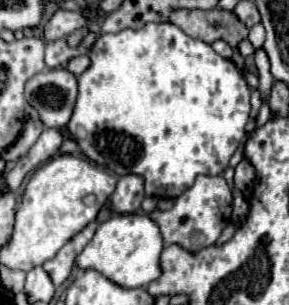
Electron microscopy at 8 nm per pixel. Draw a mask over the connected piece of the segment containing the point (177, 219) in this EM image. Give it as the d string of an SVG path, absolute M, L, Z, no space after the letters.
M197 176L195 184L175 200L173 208L165 212L153 210L149 216L159 224L165 244L177 244L185 250L199 252L215 244L221 230L231 220L231 208L233 208L233 192L223 176Z

